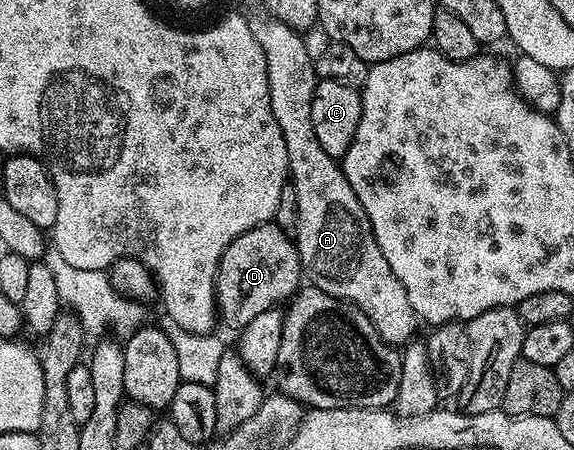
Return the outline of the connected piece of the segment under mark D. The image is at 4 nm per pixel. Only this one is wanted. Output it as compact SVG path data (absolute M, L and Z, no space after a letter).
M273 221L247 229L223 253L217 270L217 314L222 324L240 329L259 313L274 310L277 303L292 300L303 283L301 258L290 232Z

